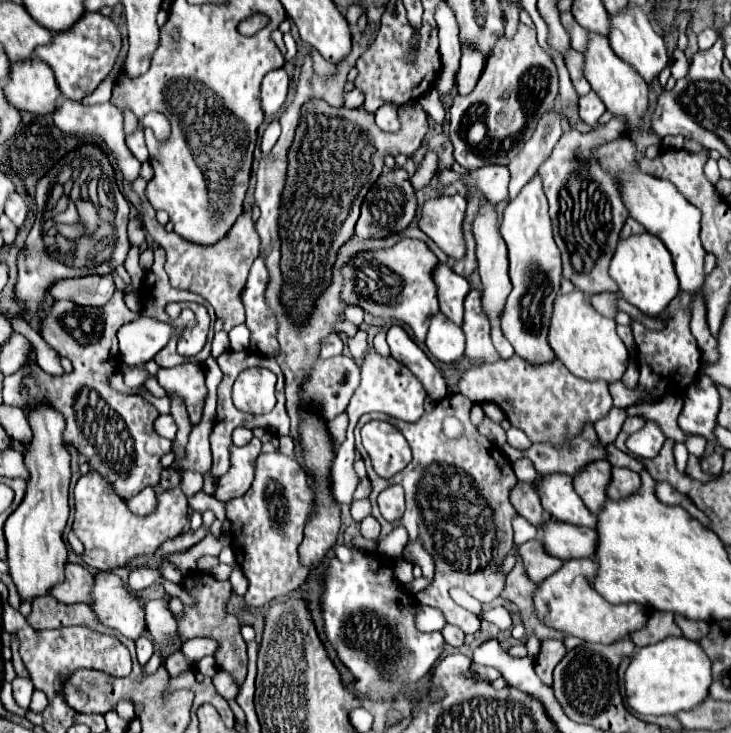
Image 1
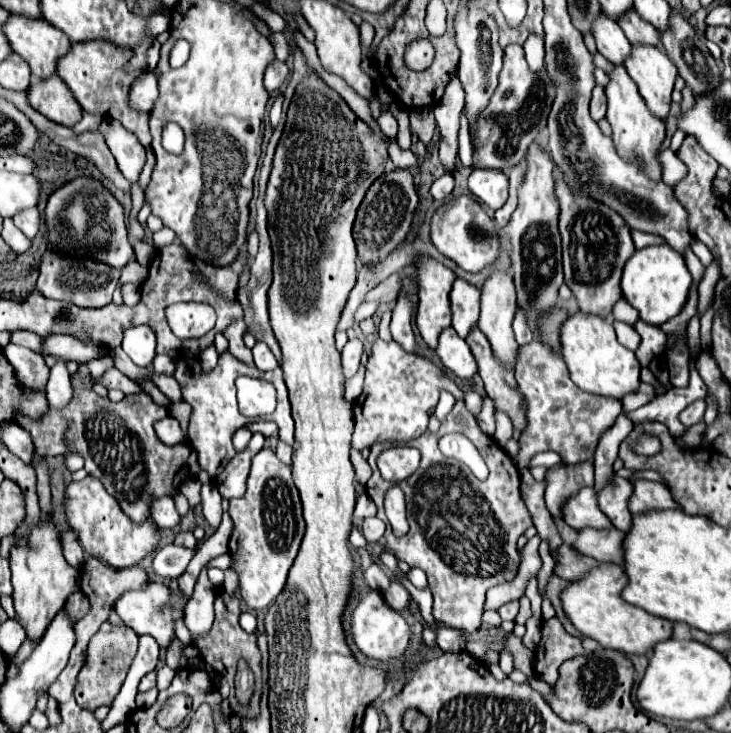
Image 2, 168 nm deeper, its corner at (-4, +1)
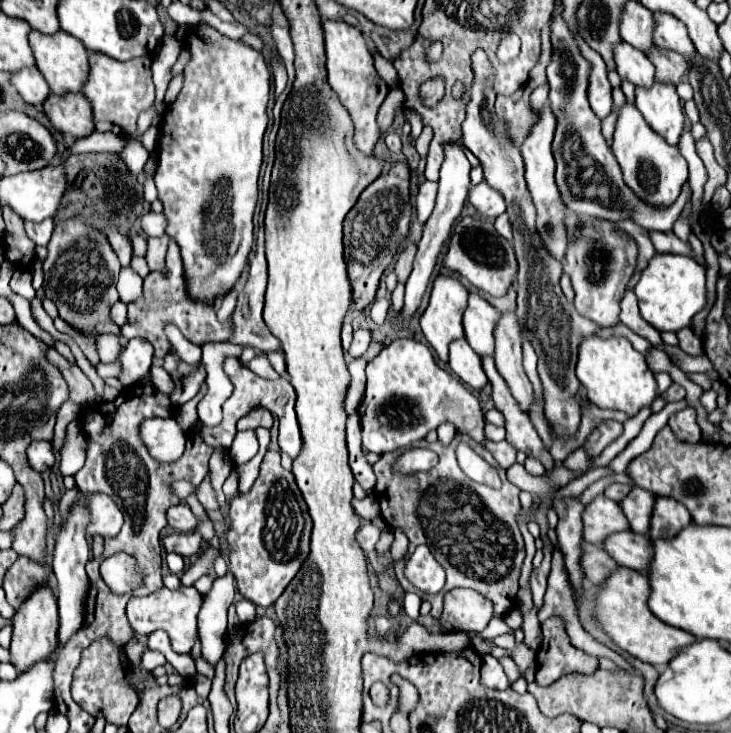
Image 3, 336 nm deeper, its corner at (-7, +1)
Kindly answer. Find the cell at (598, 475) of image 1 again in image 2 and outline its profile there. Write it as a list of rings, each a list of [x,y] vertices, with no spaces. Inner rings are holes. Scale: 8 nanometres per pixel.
[[[620,475],[600,491],[596,491],[600,511],[612,521],[612,525],[620,531],[630,527],[630,511],[628,511],[628,497],[632,495],[632,483]]]

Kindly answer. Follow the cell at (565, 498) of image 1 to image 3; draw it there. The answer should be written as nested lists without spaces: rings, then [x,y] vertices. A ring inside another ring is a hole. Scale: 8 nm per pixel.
[[[605,495],[595,497],[585,507],[583,525],[583,539],[593,545],[601,545],[611,533],[629,529],[629,521],[625,519],[621,505],[617,501],[607,499]]]

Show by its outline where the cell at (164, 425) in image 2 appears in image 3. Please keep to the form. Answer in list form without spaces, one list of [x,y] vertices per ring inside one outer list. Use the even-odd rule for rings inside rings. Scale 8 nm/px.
[[[173,417],[145,419],[145,423],[141,423],[139,435],[149,455],[153,455],[153,459],[157,459],[159,463],[173,463],[185,451],[185,431]]]

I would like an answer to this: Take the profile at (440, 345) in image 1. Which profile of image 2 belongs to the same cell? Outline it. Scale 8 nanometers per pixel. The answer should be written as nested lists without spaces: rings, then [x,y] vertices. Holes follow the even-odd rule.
[[[446,327],[440,333],[436,353],[442,359],[444,367],[460,379],[472,379],[472,375],[478,371],[468,343],[462,337],[458,337],[458,333],[452,327]]]

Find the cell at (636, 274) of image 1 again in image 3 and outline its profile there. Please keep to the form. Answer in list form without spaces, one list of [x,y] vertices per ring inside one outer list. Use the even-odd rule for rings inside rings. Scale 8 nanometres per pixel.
[[[657,253],[641,273],[635,295],[639,299],[641,317],[657,331],[681,331],[683,327],[691,327],[693,317],[707,305],[705,267],[691,257]]]

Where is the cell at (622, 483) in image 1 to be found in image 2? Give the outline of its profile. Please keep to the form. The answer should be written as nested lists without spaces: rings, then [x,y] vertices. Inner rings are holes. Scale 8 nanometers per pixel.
[[[636,479],[632,481],[632,485],[634,485],[634,491],[628,501],[628,509],[632,513],[640,513],[648,509],[674,509],[676,507],[670,489],[662,483]]]

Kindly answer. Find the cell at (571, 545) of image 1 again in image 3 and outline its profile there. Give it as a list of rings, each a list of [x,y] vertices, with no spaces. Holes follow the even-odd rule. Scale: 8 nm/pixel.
[[[633,531],[609,535],[603,547],[619,565],[637,569],[641,573],[645,573],[645,563],[649,563],[649,555],[653,555],[651,539]]]

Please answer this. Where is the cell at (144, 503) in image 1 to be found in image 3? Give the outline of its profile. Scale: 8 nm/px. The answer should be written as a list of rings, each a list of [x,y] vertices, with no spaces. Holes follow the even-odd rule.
[[[181,503],[167,511],[167,521],[169,521],[169,527],[173,527],[179,533],[191,533],[199,525],[199,517],[187,505],[181,505]]]

